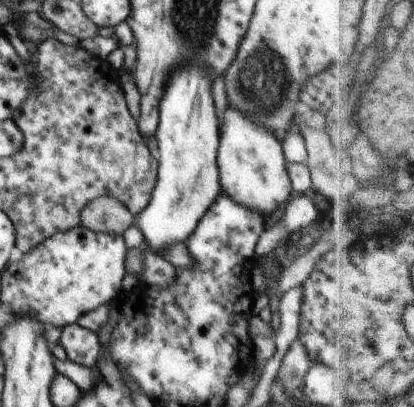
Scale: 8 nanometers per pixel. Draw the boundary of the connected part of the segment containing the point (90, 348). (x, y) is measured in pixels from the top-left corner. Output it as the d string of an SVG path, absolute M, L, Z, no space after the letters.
M78 323L62 328L59 344L70 361L89 368L96 367L104 349L100 347L97 333L84 329Z

